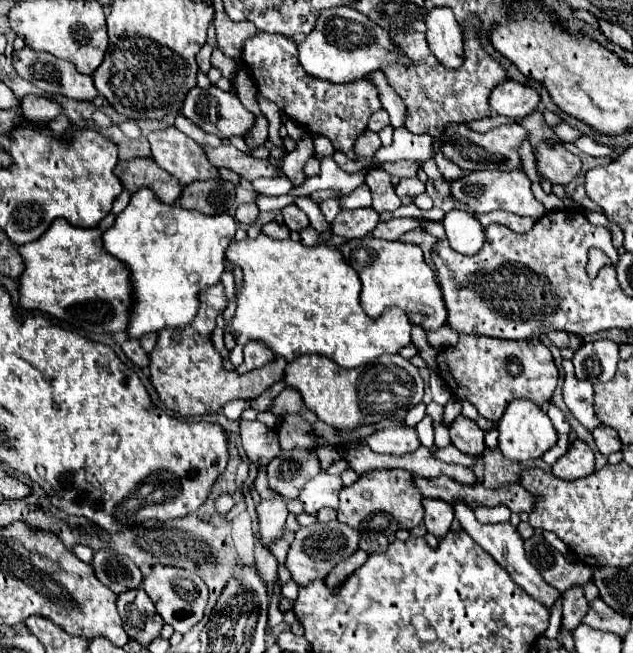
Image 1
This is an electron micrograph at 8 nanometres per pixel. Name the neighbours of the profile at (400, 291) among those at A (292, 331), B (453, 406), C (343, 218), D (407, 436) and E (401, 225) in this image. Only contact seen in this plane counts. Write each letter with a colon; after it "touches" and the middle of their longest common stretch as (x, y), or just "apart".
A: touches (359, 293)
B: apart
C: touches (360, 237)
D: apart
E: touches (383, 238)

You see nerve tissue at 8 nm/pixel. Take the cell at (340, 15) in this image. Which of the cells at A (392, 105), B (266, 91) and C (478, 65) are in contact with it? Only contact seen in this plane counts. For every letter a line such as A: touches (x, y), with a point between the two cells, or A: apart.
A: touches (373, 72)
B: touches (317, 76)
C: touches (403, 55)

